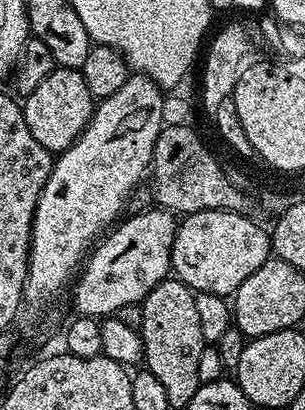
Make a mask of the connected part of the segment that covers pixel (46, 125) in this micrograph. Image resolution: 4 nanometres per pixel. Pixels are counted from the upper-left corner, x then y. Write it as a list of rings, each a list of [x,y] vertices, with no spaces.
[[[54,66],[43,82],[31,94],[24,96],[23,110],[27,129],[31,129],[31,137],[43,145],[50,153],[60,153],[80,137],[83,129],[93,115],[95,100],[91,89],[87,89],[87,81],[83,81],[80,70],[75,67]]]

